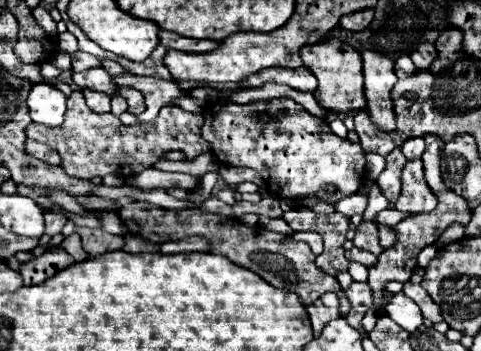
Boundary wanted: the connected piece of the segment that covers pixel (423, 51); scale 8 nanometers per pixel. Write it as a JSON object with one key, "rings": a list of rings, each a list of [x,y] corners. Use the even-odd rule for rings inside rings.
{"rings":[[[425,42],[425,44],[419,44],[419,46],[417,46],[417,50],[411,54],[411,60],[415,62],[417,70],[429,70],[429,66],[431,66],[433,60],[435,60],[435,56],[437,56],[435,46],[429,44],[429,42]]]}

